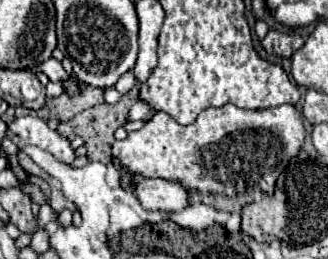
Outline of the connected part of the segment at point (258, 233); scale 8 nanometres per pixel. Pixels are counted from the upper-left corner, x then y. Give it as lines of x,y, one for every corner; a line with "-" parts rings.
283,190
263,194
259,202
251,202
243,208
241,232
253,236
257,242
287,242
287,196

